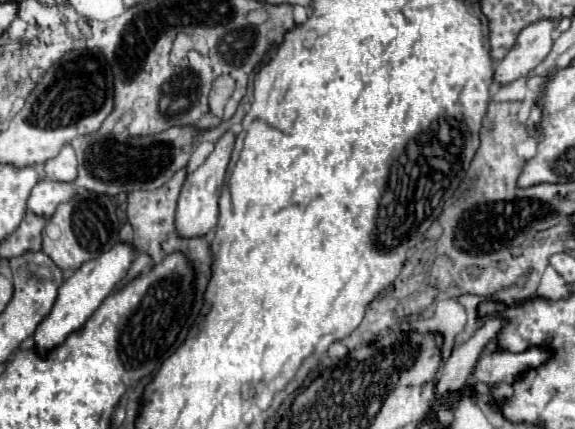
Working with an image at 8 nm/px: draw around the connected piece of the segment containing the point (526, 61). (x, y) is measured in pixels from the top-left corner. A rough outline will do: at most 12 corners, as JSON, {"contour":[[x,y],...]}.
{"contour":[[557,20],[525,26],[507,56],[495,80],[527,76],[551,52]]}

